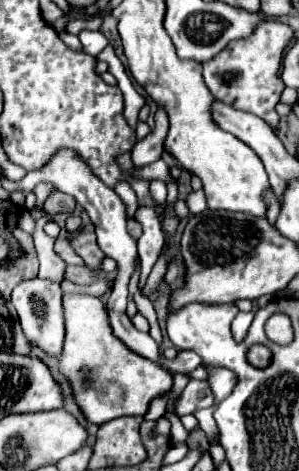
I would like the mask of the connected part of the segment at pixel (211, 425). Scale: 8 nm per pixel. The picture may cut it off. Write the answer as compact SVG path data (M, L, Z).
M214 407L197 410L193 413L193 415L199 421L199 427L205 431L209 441L215 440L219 434L213 413Z

